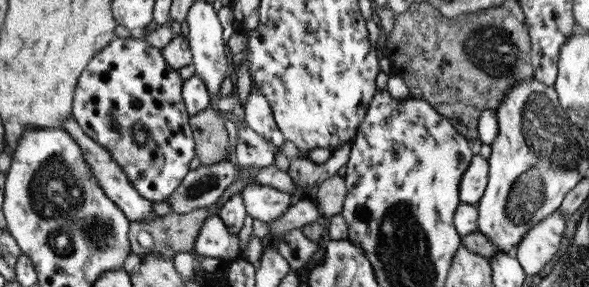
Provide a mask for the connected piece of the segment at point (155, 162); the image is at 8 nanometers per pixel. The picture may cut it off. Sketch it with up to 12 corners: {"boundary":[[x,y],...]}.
{"boundary":[[115,37],[71,115],[140,196],[166,201],[195,155],[179,71]]}

